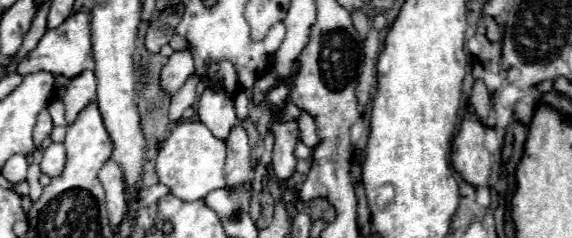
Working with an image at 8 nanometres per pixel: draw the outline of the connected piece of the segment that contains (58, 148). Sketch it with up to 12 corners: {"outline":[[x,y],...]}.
{"outline":[[64,143],[44,151],[40,171],[58,177],[66,165]]}

